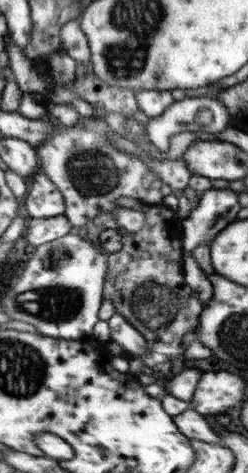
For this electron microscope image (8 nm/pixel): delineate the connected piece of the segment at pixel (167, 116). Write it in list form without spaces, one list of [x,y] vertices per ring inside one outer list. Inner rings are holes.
[[[179,96],[173,104],[161,115],[150,119],[146,124],[146,136],[161,152],[169,147],[169,138],[179,132],[223,132],[230,125],[230,114],[226,106],[217,100],[208,97]]]

